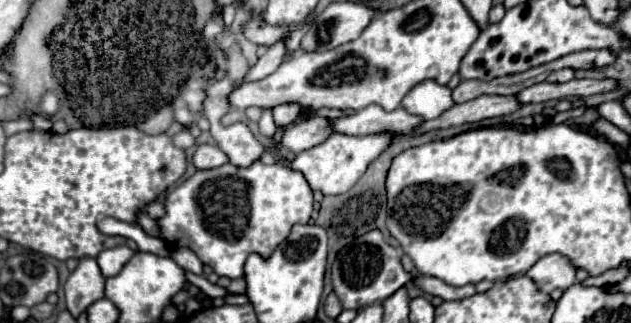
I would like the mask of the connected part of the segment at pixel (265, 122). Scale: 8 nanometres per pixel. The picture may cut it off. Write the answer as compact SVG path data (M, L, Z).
M263 109L263 117L259 119L259 133L265 137L273 137L275 131L277 131L277 125L273 123L271 109Z

